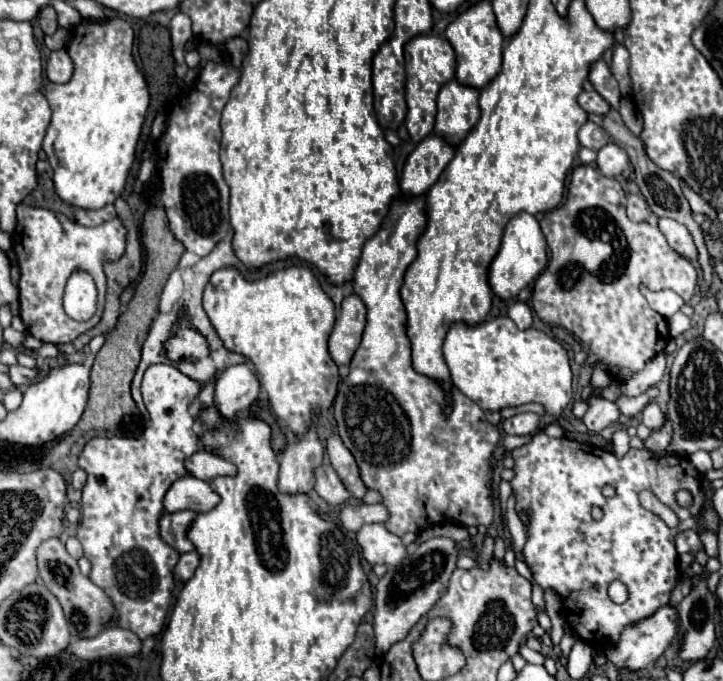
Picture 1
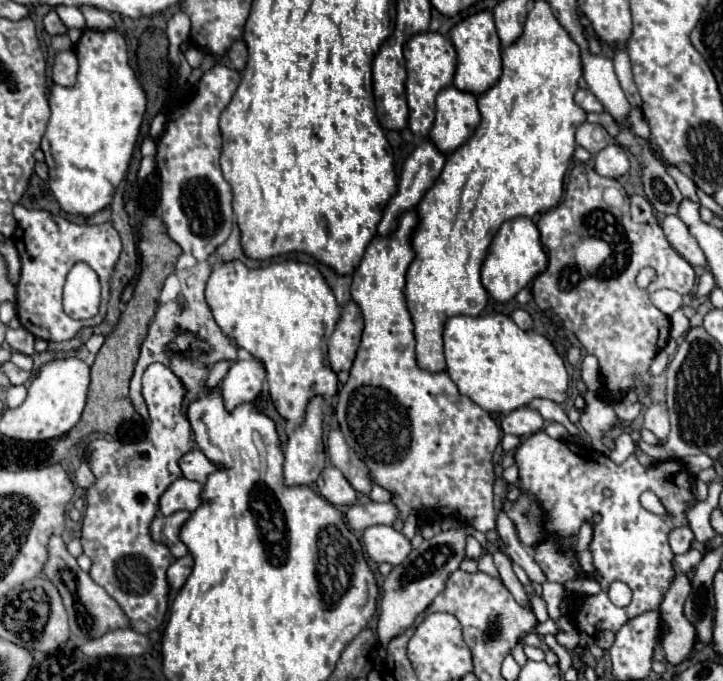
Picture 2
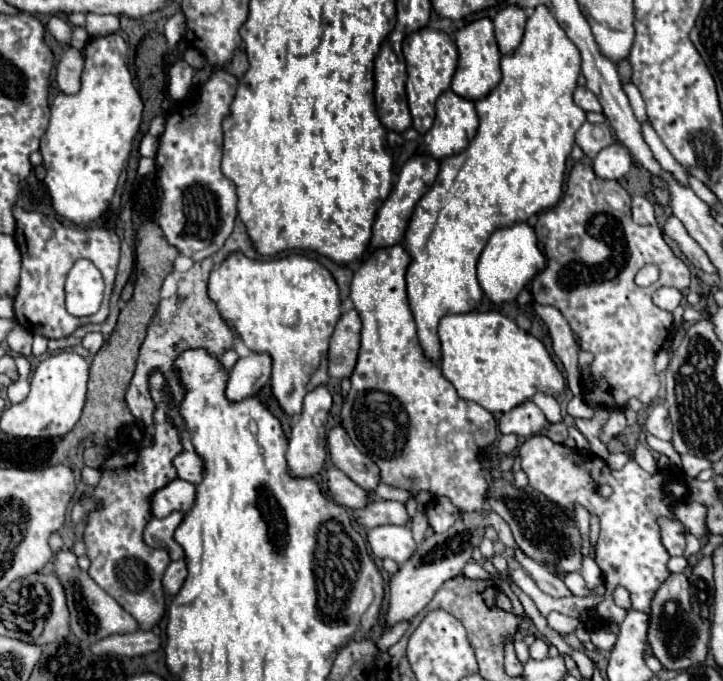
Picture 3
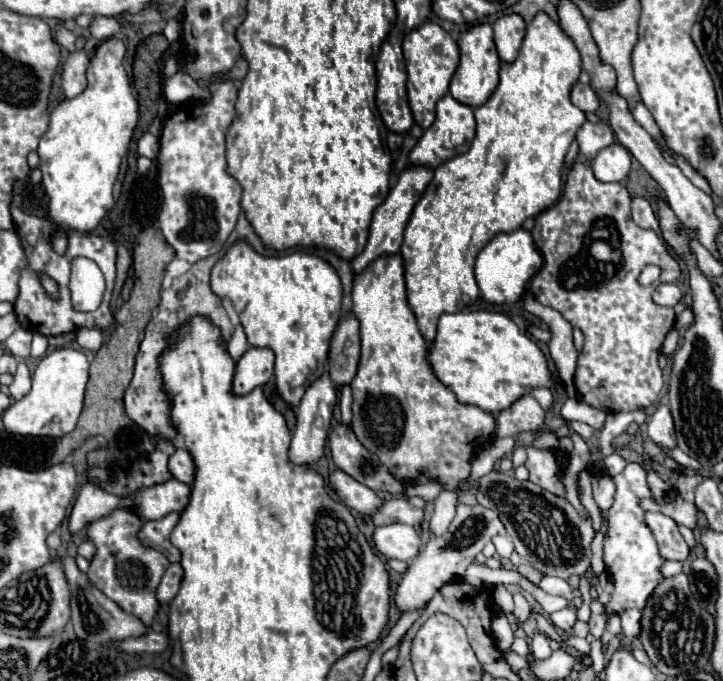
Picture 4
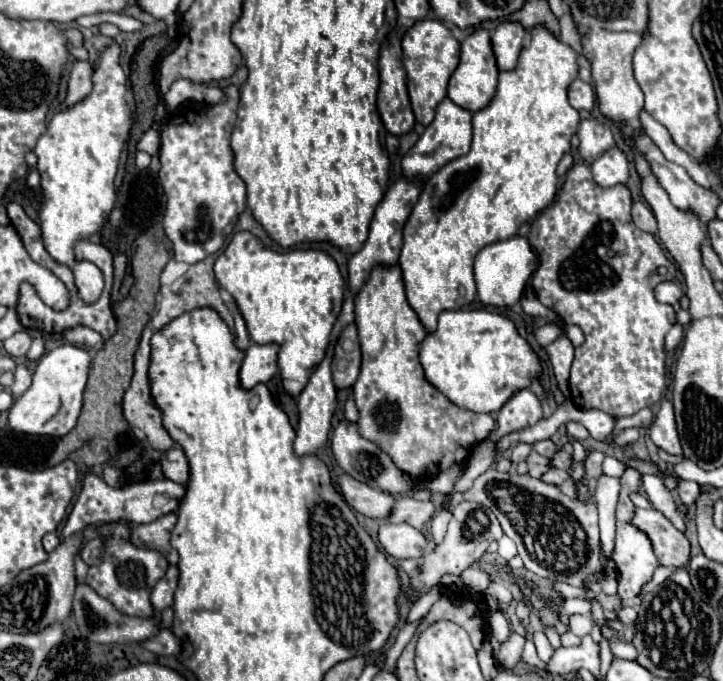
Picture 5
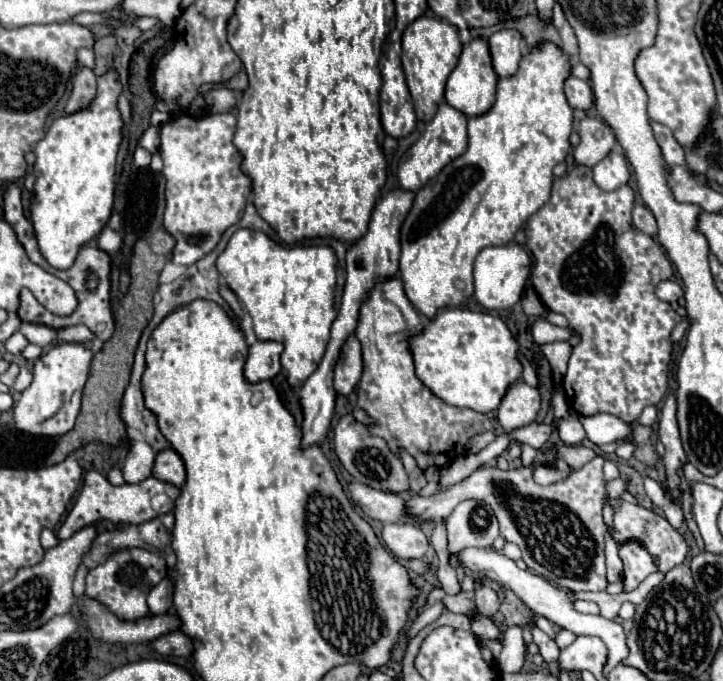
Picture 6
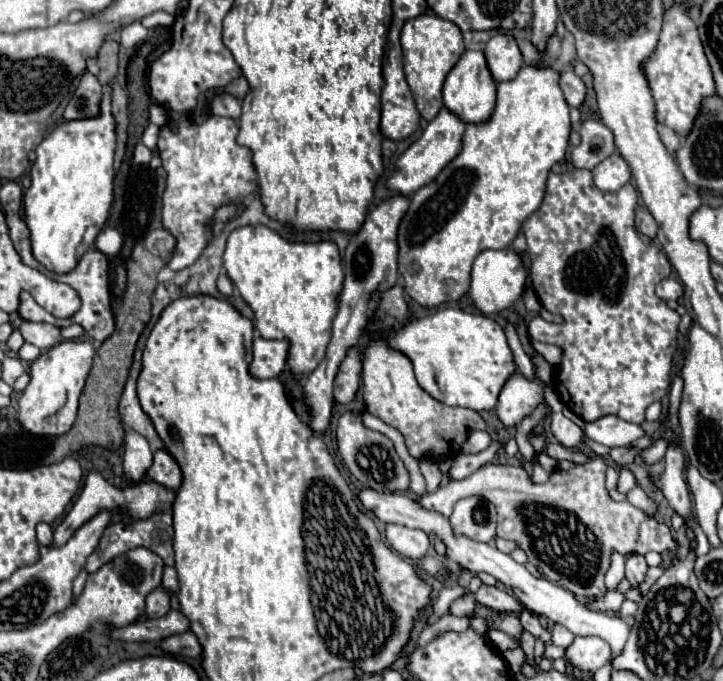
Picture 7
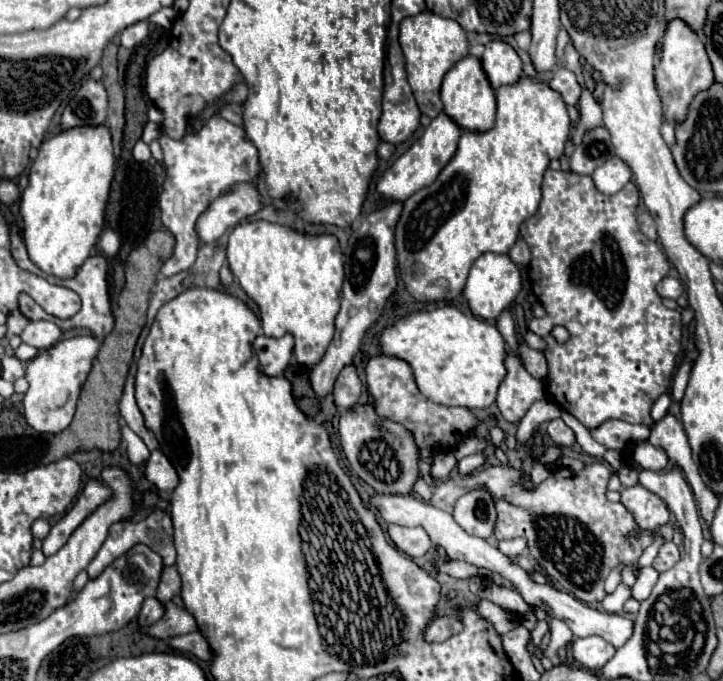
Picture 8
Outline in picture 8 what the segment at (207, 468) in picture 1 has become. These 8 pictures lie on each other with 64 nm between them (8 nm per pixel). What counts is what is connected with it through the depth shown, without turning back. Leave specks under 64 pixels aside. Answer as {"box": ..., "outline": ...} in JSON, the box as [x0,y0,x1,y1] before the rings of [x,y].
{"box":[144,450,178,492],"outline":[[[154,450],[150,460],[146,462],[144,470],[146,478],[160,490],[160,492],[172,492],[178,486],[178,474],[170,460],[164,456],[164,452]]]}

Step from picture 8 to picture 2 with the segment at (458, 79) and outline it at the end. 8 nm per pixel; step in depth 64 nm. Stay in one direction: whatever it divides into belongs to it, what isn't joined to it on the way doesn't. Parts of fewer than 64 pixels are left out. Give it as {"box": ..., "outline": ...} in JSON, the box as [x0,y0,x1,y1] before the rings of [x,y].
{"box":[450,10,502,94],"outline":[[[480,10],[472,16],[466,16],[462,22],[458,22],[450,30],[450,40],[456,48],[458,54],[458,66],[456,66],[456,76],[454,76],[454,86],[458,90],[468,90],[472,94],[482,94],[488,90],[502,72],[502,44],[494,26],[494,18],[490,10]]]}

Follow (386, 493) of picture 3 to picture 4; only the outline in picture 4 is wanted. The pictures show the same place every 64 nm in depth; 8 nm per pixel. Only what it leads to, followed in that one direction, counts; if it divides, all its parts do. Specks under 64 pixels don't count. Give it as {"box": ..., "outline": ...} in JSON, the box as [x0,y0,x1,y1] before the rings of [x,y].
{"box":[404,484,440,502],"outline":[[[418,484],[418,486],[406,486],[404,488],[404,496],[410,498],[410,496],[420,496],[424,498],[426,502],[432,502],[438,494],[440,494],[440,484]]]}

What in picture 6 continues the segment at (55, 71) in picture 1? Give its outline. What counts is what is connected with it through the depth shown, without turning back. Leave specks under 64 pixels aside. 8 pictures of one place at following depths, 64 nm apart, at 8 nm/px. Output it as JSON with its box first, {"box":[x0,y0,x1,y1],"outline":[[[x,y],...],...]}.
{"box":[66,66,96,114],"outline":[[[80,66],[74,74],[72,94],[66,102],[66,114],[72,114],[72,112],[78,112],[80,108],[86,108],[92,102],[94,94],[96,94],[96,76],[90,68]]]}

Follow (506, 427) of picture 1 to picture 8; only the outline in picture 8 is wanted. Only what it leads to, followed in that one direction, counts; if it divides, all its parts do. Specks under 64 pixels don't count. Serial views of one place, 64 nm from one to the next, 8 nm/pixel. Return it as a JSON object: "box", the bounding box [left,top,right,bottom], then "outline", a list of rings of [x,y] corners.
{"box":[496,352,546,422],"outline":[[[508,352],[506,358],[506,378],[500,384],[496,406],[506,422],[520,422],[528,408],[546,398],[546,388],[540,380],[534,380],[526,368],[520,364],[516,354]]]}

